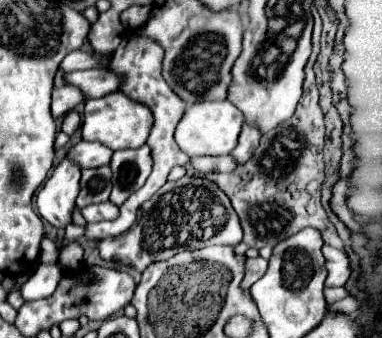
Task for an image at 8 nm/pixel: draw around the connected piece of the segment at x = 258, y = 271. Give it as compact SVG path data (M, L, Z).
M254 257L254 259L246 259L246 273L244 273L244 279L242 279L242 283L240 283L240 287L246 291L250 285L254 285L258 279L260 279L260 275L266 271L266 267L268 267L268 261L266 259L262 259L262 257Z

